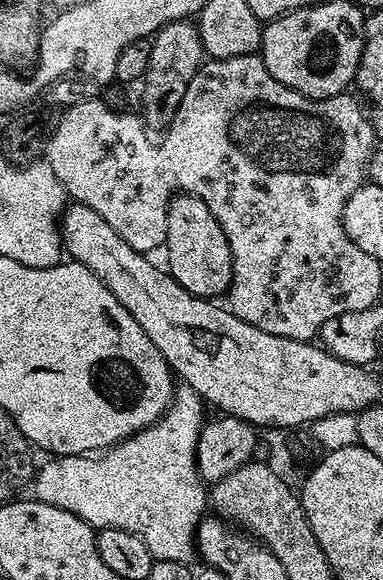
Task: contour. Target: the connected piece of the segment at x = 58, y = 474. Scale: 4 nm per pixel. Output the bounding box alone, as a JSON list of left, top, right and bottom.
[32,384,208,563]

